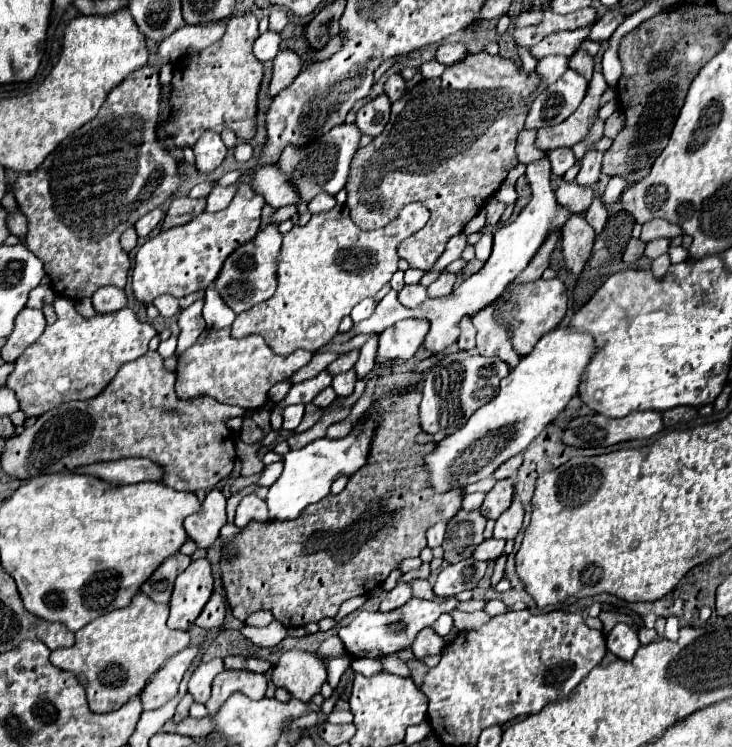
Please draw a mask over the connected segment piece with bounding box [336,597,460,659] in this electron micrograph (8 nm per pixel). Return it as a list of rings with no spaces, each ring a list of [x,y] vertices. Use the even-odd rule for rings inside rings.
[[[412,597],[404,607],[398,607],[390,613],[370,613],[370,611],[362,611],[354,617],[354,621],[346,627],[338,629],[338,637],[344,643],[344,649],[348,651],[348,655],[352,655],[354,659],[362,659],[362,657],[386,657],[386,655],[394,655],[398,651],[404,649],[412,649],[412,643],[416,641],[416,635],[432,625],[442,613],[448,613],[452,609],[456,609],[460,605],[458,597],[448,597],[444,603],[436,603],[436,601],[426,601],[426,599],[416,599]]]

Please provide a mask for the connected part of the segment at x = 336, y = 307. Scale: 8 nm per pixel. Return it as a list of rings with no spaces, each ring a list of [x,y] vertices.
[[[414,201],[404,205],[396,221],[390,221],[386,227],[362,231],[352,223],[346,205],[336,205],[328,213],[312,215],[304,227],[294,225],[284,235],[276,261],[278,289],[274,297],[236,315],[232,337],[246,337],[252,333],[262,335],[278,355],[290,355],[294,349],[314,353],[338,333],[340,321],[350,315],[352,307],[362,297],[374,297],[382,285],[392,279],[398,269],[396,245],[420,231],[428,217],[428,209]]]

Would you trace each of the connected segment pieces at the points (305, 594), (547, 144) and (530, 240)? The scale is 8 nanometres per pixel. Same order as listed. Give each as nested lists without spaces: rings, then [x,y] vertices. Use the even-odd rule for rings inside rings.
[[[416,385],[394,387],[380,393],[376,403],[370,407],[374,435],[368,451],[368,461],[358,473],[350,477],[342,493],[330,493],[330,497],[324,497],[322,501],[318,501],[318,505],[308,505],[294,521],[254,521],[226,545],[226,555],[220,557],[218,569],[226,601],[236,619],[244,621],[250,613],[260,609],[272,611],[274,619],[280,621],[284,627],[304,627],[306,623],[316,623],[322,617],[334,617],[338,607],[346,599],[370,595],[394,569],[398,569],[404,559],[418,557],[420,551],[426,547],[426,531],[438,521],[450,521],[460,511],[464,499],[462,487],[452,487],[446,493],[434,493],[428,481],[424,455],[432,453],[436,449],[436,443],[428,441],[422,445],[416,441],[416,437],[422,433],[418,425],[420,399],[422,393]],[[406,449],[412,459],[408,457],[408,461],[400,463],[398,455],[404,455]]]
[[[594,73],[590,85],[588,85],[588,93],[582,99],[582,105],[562,123],[552,125],[552,127],[542,127],[538,129],[538,137],[536,137],[536,145],[542,151],[550,151],[556,147],[572,147],[574,143],[578,143],[586,133],[588,133],[588,125],[592,123],[598,103],[600,103],[600,95],[604,93],[604,89],[608,87],[606,79],[602,73]]]
[[[544,157],[542,161],[536,161],[536,163],[530,163],[526,166],[526,179],[530,183],[530,189],[532,189],[532,197],[528,201],[528,205],[520,211],[520,215],[500,227],[496,233],[494,233],[494,247],[492,247],[492,255],[488,257],[488,261],[484,263],[484,267],[470,275],[458,289],[454,289],[448,297],[442,297],[442,299],[428,299],[424,305],[420,305],[418,309],[406,309],[400,305],[400,301],[396,299],[396,291],[390,289],[390,293],[378,303],[376,311],[372,313],[370,319],[366,321],[360,321],[352,327],[352,333],[358,335],[358,333],[374,333],[374,329],[386,329],[390,325],[394,325],[396,321],[400,319],[406,319],[406,317],[422,317],[422,319],[428,319],[430,321],[430,331],[426,335],[426,341],[424,341],[424,347],[432,353],[438,353],[442,349],[446,349],[450,343],[454,343],[458,339],[458,321],[464,317],[464,315],[474,315],[478,313],[482,307],[490,305],[494,299],[498,299],[502,295],[502,289],[506,289],[506,285],[530,263],[530,259],[536,255],[536,251],[542,247],[542,243],[548,239],[548,235],[552,231],[558,231],[572,215],[574,211],[570,211],[568,207],[560,205],[556,201],[556,195],[552,191],[550,185],[551,181],[551,166],[547,157]]]

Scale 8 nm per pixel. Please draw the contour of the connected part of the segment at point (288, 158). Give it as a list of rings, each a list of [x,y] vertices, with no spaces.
[[[338,125],[310,145],[304,147],[288,145],[282,151],[276,167],[290,177],[290,183],[294,185],[300,203],[310,203],[318,193],[336,195],[346,185],[350,161],[352,155],[356,153],[358,141],[360,141],[360,131],[356,129],[356,125]]]

